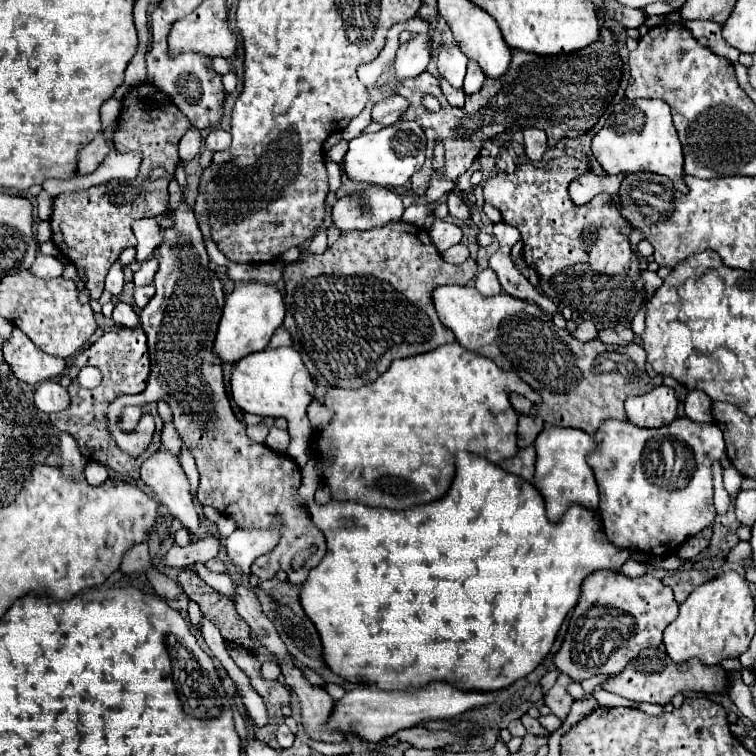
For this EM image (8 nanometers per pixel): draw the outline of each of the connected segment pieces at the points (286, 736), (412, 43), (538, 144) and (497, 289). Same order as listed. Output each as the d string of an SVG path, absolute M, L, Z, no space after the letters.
M280 725L280 727L278 727L276 739L278 739L278 745L280 745L282 749L288 749L288 747L294 745L294 735L292 735L292 731L290 731L286 725Z
M414 33L408 43L402 43L398 55L394 59L394 79L402 81L408 77L416 77L428 67L432 53L430 33Z
M526 129L524 147L526 147L526 155L530 161L540 161L546 151L546 133L540 129Z
M484 269L478 273L476 281L474 281L476 289L484 295L484 297L492 297L492 295L500 295L502 293L502 287L498 283L498 277L492 269Z

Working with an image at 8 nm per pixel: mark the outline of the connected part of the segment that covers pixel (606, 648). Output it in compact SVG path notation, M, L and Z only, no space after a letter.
M618 571L590 573L582 583L580 601L572 611L564 643L554 655L554 665L578 683L600 673L616 675L642 649L658 647L664 629L676 615L678 603L672 589L652 575L630 579Z

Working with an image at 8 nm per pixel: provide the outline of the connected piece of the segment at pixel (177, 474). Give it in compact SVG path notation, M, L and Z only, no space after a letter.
M158 449L142 463L140 477L156 493L158 501L194 535L198 531L198 513L192 503L188 477L178 457Z

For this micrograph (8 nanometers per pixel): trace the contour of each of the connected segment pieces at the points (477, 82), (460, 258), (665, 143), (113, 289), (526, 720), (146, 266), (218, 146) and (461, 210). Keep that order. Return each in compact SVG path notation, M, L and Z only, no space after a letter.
M468 61L468 73L466 73L466 81L464 81L464 93L476 93L484 83L484 71L480 69L480 65L476 65L476 61Z
M458 243L458 245L450 247L448 251L444 251L442 257L444 257L444 261L448 261L448 263L464 263L464 261L470 257L470 251L468 251L466 245Z
M624 99L618 103L604 127L594 135L592 153L608 175L652 171L658 175L668 175L674 183L684 177L682 145L672 125L670 107L660 99Z
M116 261L106 275L106 287L104 289L110 291L112 295L120 295L122 287L124 287L124 267L120 261Z
M528 714L522 715L520 718L522 725L526 727L528 733L534 733L534 735L546 735L546 731L540 725L538 719L530 717Z
M150 257L148 261L142 263L142 267L134 273L134 285L142 287L142 285L150 285L154 281L156 275L156 257Z
M212 129L210 135L204 139L204 145L206 145L206 149L210 149L214 153L224 151L230 145L230 133L224 129Z
M454 193L448 199L448 209L450 209L450 215L456 217L456 219L470 219L468 205L458 195L454 195Z

